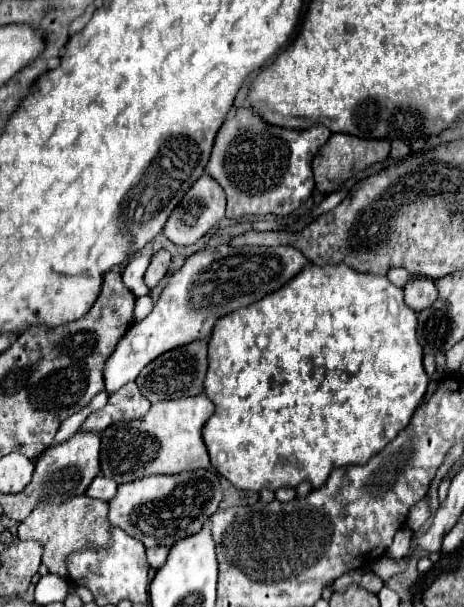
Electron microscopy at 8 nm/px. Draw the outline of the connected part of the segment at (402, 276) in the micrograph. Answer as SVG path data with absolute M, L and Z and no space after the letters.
M391 269L391 271L387 273L387 277L389 277L389 281L391 281L391 283L395 283L397 287L405 287L409 281L421 279L421 275L409 273L409 271L405 271L405 269Z

